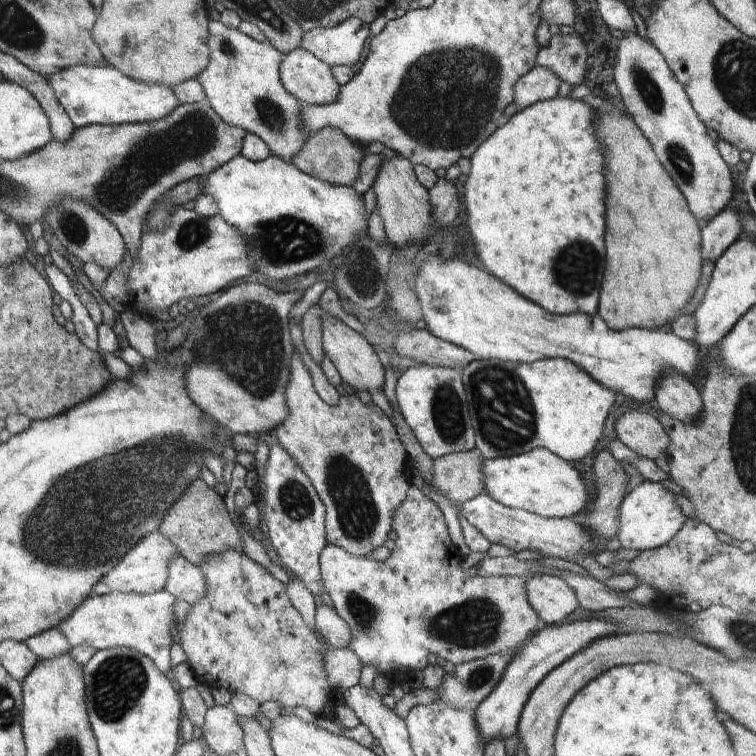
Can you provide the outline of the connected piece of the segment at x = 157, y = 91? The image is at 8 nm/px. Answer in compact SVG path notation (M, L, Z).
M78 64L56 74L44 76L50 84L58 104L68 114L75 128L92 125L120 125L136 122L153 122L170 114L180 105L172 88L162 84L146 84L128 78L112 66L94 67Z

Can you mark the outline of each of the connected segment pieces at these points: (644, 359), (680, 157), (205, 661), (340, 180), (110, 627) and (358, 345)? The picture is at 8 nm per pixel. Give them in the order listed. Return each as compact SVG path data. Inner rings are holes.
M438 254L430 255L422 263L421 270L414 280L414 294L418 298L422 318L426 324L426 332L459 348L476 354L480 359L511 361L529 364L544 358L566 358L586 370L590 378L598 384L622 394L628 400L648 404L654 400L654 388L658 385L664 370L680 370L682 376L694 381L695 373L703 366L699 358L698 346L678 338L672 332L660 332L635 328L612 330L600 316L587 316L583 313L570 315L554 315L536 304L522 298L504 282L485 272L483 268L469 266L458 257L442 260Z
M628 32L618 41L617 62L612 74L621 96L620 103L634 118L634 122L638 124L638 128L642 130L644 136L648 138L662 167L684 196L690 213L696 220L710 222L716 214L720 214L722 210L728 208L728 202L733 200L735 184L729 165L720 156L718 148L712 138L708 136L707 127L698 118L684 88L670 71L662 54L648 40Z
M240 550L210 554L196 568L202 572L206 582L206 594L192 605L179 635L179 644L196 680L212 690L226 686L232 693L243 693L258 700L260 705L274 700L283 710L304 706L317 717L324 714L324 704L333 703L333 690L322 666L322 650L329 645L322 637L318 638L314 630L310 630L303 616L291 606L286 585Z
M324 128L316 134L309 134L302 150L298 150L298 154L292 158L292 164L301 172L322 182L328 182L334 186L353 187L360 173L360 162L364 158L364 150L354 142L350 142L350 138L346 138L340 130Z
M111 591L102 596L89 595L76 610L56 626L70 648L92 646L96 651L117 647L128 648L150 658L155 666L171 677L172 624L174 624L174 602L176 598L166 591L140 595Z
M328 312L322 314L322 348L325 358L328 358L337 369L341 380L346 382L351 392L366 390L383 390L385 384L385 369L379 357L370 344L362 337L349 328L342 320L332 316Z

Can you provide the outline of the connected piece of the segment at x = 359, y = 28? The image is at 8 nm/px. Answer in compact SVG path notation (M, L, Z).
M348 18L338 26L303 33L300 49L310 52L327 66L353 67L362 58L370 27L358 18Z

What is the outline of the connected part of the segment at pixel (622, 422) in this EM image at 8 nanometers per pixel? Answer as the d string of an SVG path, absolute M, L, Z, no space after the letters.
M631 409L630 412L624 413L615 422L616 439L620 440L625 446L640 456L644 456L650 460L662 458L664 450L668 448L668 436L662 430L662 426L657 422L654 416L646 414L646 412L638 412Z

